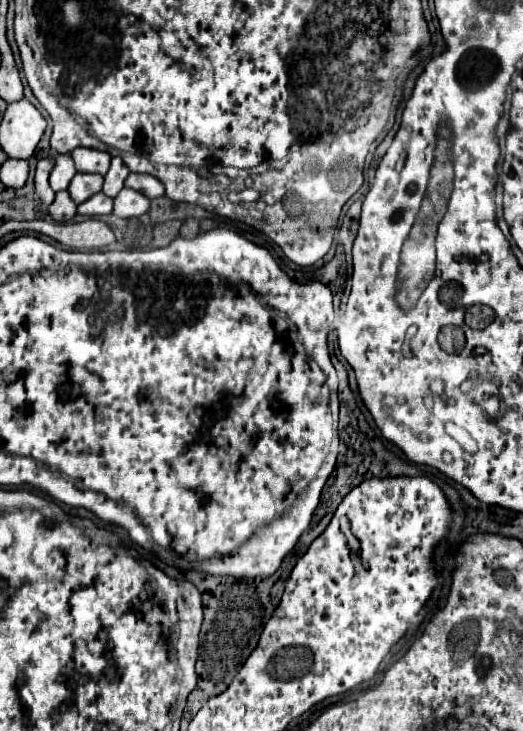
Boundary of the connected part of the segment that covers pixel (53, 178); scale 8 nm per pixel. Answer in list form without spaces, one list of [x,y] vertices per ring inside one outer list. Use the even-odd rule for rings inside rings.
[[[52,152],[52,158],[56,160],[56,166],[54,166],[52,174],[50,174],[50,186],[56,192],[60,192],[60,190],[66,190],[68,188],[70,180],[76,174],[76,168],[74,168],[74,162],[72,162],[72,158],[68,154],[62,154],[60,156],[60,154]]]

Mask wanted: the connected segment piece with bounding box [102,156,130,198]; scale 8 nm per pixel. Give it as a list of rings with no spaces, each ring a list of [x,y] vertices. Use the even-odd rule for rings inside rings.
[[[112,158],[112,164],[110,164],[110,170],[108,170],[108,174],[104,176],[104,188],[102,188],[102,192],[106,194],[106,196],[110,196],[110,198],[114,198],[122,188],[124,188],[124,180],[126,180],[126,176],[130,174],[130,170],[128,170],[128,166],[122,162],[122,158]]]

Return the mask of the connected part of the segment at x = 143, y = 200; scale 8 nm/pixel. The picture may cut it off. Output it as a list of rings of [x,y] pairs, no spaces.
[[[124,188],[114,198],[114,214],[118,218],[136,218],[150,210],[150,200],[144,194],[138,194],[130,188]]]

